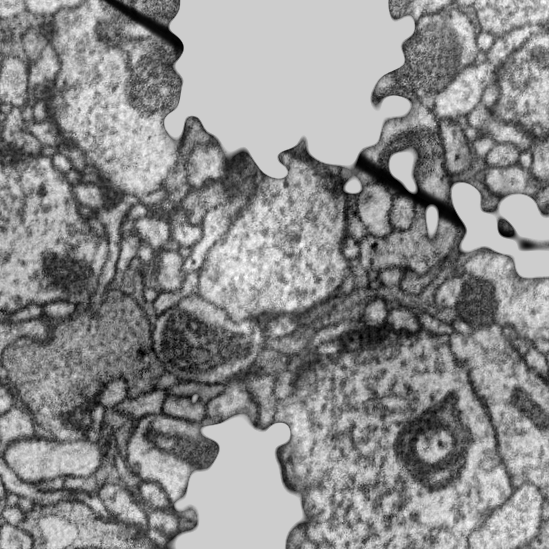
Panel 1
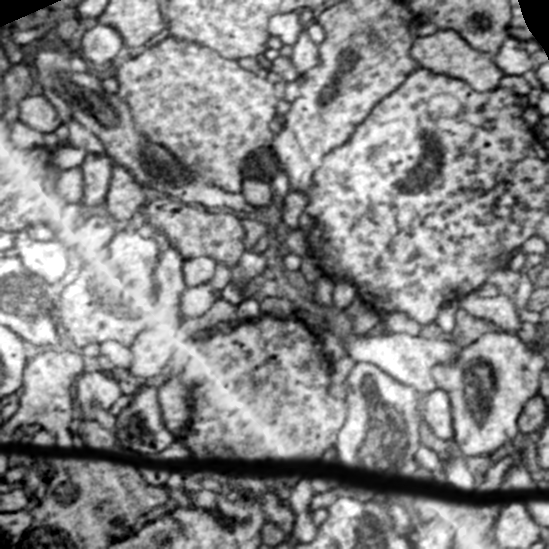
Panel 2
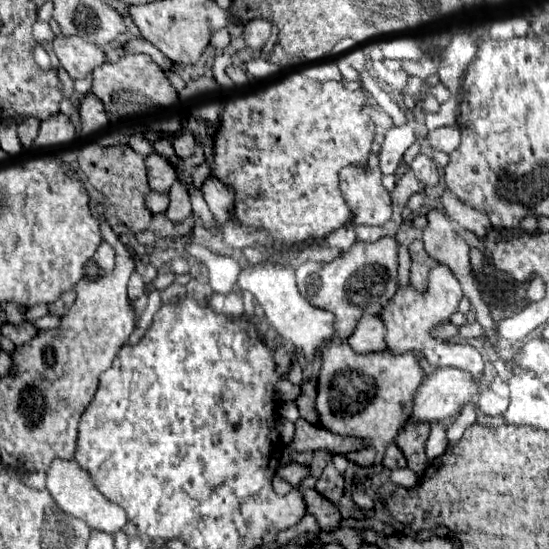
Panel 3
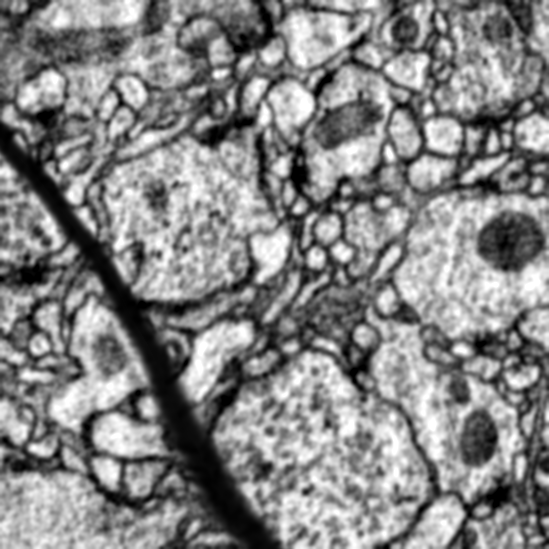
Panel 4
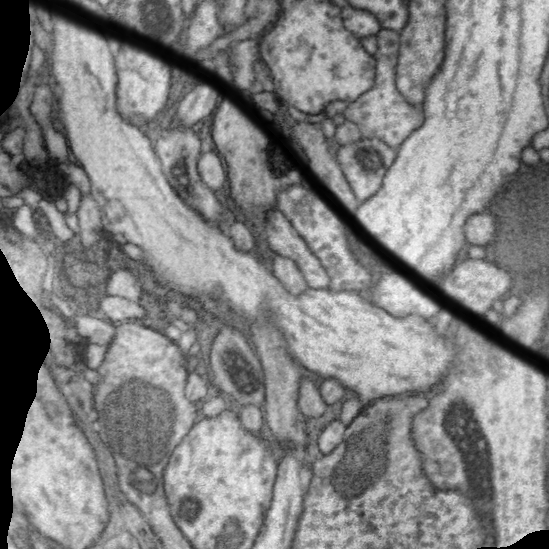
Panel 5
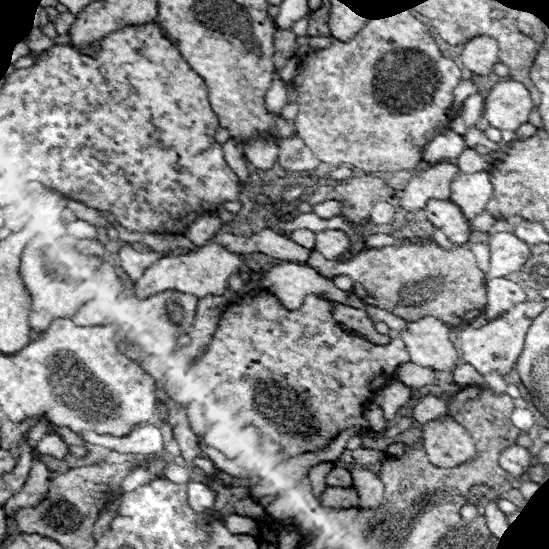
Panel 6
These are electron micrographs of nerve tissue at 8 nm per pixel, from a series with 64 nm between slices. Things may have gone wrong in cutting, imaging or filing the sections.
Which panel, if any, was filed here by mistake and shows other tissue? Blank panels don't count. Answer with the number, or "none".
5

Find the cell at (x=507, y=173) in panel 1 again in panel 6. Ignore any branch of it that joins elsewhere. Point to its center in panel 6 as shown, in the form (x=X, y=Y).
(x=472, y=192)

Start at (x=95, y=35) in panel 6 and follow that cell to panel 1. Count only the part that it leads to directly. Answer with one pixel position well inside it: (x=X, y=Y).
(x=518, y=523)

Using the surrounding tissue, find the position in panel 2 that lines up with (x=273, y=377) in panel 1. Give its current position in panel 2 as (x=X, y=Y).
(x=388, y=340)

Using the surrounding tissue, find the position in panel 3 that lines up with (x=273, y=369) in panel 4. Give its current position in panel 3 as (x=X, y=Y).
(x=215, y=311)

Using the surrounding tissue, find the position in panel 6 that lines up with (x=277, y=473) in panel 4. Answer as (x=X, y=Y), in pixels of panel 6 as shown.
(x=112, y=164)

